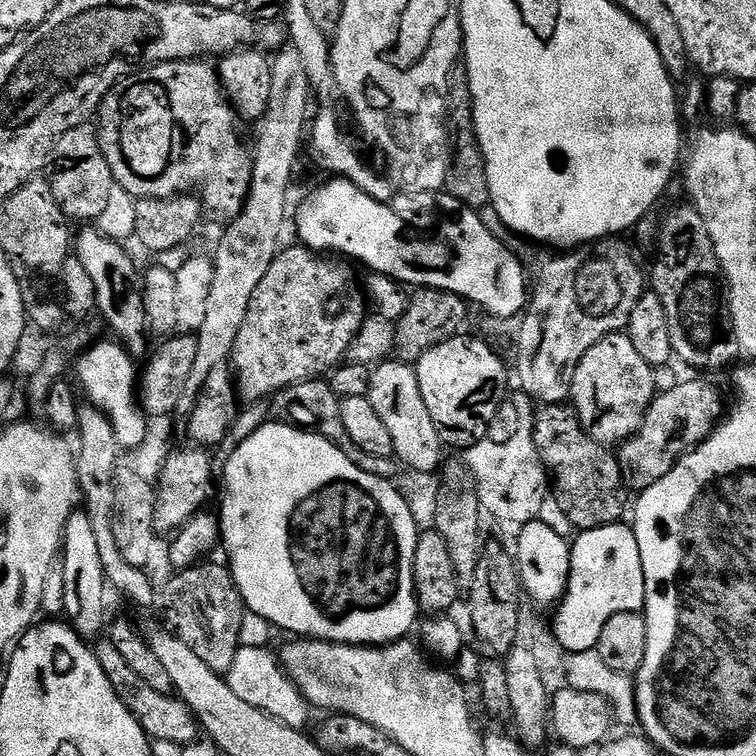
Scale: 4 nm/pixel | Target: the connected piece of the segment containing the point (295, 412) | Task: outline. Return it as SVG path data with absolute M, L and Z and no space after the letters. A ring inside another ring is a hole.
M317 378L307 380L301 384L291 384L289 388L284 388L275 393L270 400L270 416L277 424L290 424L293 428L302 428L309 432L329 440L358 470L366 470L366 474L374 474L383 480L395 481L402 472L401 465L393 458L374 458L366 454L366 450L358 450L358 445L350 439L350 434L346 434L346 426L342 422L340 413L341 399L332 388L327 379Z

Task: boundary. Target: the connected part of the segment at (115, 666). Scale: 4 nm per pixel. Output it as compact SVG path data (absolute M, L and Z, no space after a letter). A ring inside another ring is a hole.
M104 638L99 641L100 645L95 645L94 651L98 658L98 664L102 666L102 672L106 678L110 678L110 686L114 686L114 694L134 714L134 718L142 726L142 730L153 741L161 740L164 744L176 744L175 746L187 746L196 743L198 739L198 721L196 715L184 705L184 701L175 694L159 692L146 686L134 670L130 670L130 665L126 658L115 649L112 641Z

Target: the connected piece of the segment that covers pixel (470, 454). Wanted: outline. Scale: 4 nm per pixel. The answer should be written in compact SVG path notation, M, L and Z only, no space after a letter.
M525 411L518 422L518 432L514 439L504 444L498 444L490 439L480 440L471 447L465 449L462 454L462 461L471 472L477 486L481 509L488 515L494 516L513 526L528 524L531 521L539 519L542 512L542 506L550 496L550 477L540 460L536 447L534 446L534 422L536 421L533 411Z

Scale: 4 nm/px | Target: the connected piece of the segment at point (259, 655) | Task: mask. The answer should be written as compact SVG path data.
M242 646L235 655L233 666L226 674L226 679L234 694L238 698L245 699L250 706L255 706L282 721L292 729L302 730L306 728L310 716L310 705L301 694L300 689L291 680L279 659L264 648L256 646Z

